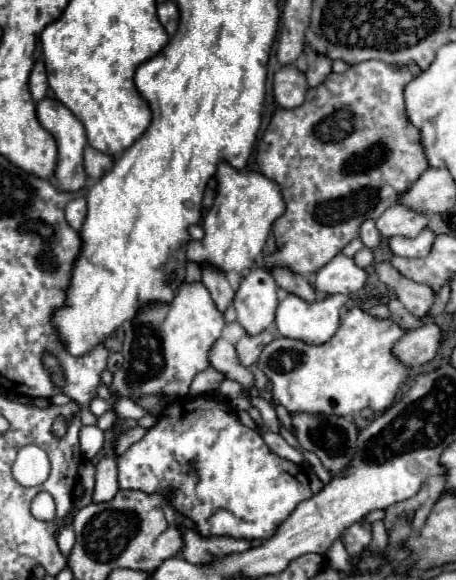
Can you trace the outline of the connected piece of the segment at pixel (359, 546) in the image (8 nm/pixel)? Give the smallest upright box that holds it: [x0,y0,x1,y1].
[341,522,371,556]

